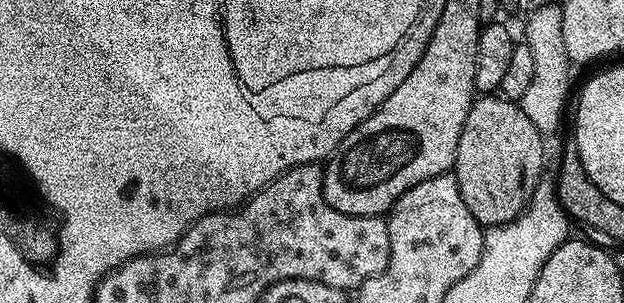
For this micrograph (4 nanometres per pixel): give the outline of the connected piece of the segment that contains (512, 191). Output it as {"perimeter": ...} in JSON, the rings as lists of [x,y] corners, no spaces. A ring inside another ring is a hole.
{"perimeter":[[[495,93],[476,98],[472,102],[469,117],[465,117],[465,125],[457,141],[453,174],[465,205],[469,205],[469,213],[473,213],[480,227],[488,229],[513,222],[526,210],[534,197],[535,187],[544,174],[543,139],[544,132],[539,131],[537,125],[529,121],[529,117],[525,117],[518,102],[504,99]]]}

